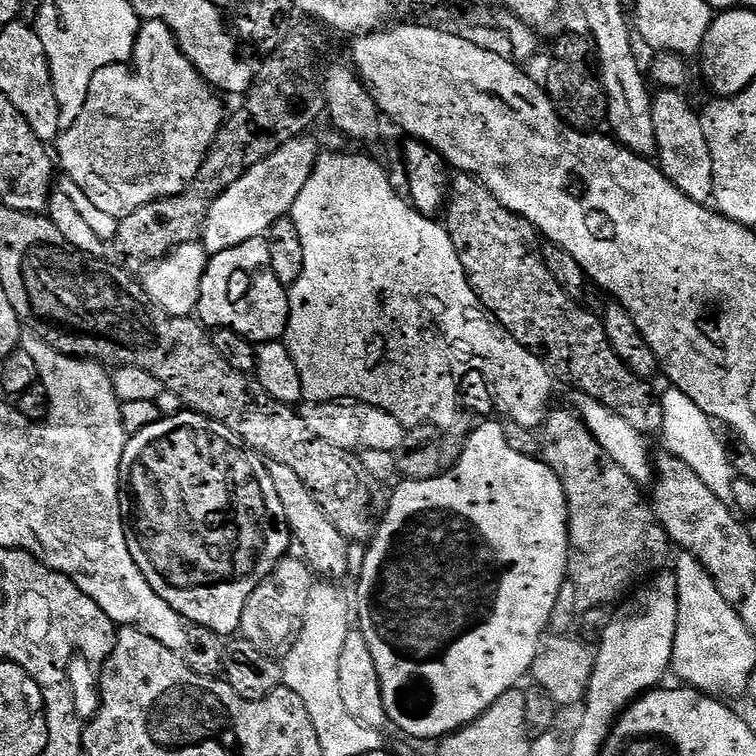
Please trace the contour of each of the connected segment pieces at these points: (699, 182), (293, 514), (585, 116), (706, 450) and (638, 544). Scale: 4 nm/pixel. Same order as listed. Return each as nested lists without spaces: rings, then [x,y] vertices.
[[[660,90],[652,97],[652,117],[658,147],[658,167],[674,182],[676,186],[688,197],[700,203],[707,203],[714,195],[714,162],[710,158],[710,142],[706,142],[706,130],[699,111],[692,109],[690,101],[684,97],[680,90]]]
[[[272,460],[268,464],[268,473],[270,478],[274,478],[274,490],[278,490],[282,510],[286,510],[286,518],[295,543],[298,548],[300,544],[301,550],[304,551],[303,559],[310,565],[313,573],[320,575],[321,572],[324,575],[321,577],[324,578],[346,575],[350,541],[340,533],[338,526],[334,526],[334,522],[330,522],[326,510],[322,510],[322,506],[318,506],[314,494],[306,486],[306,482],[302,482],[302,478],[298,478],[298,474],[290,466],[286,466],[286,462]]]
[[[591,35],[584,36],[568,36],[560,45],[554,49],[555,60],[551,67],[549,80],[546,85],[546,91],[552,97],[552,101],[556,103],[557,109],[562,113],[573,127],[581,130],[592,130],[597,126],[603,125],[608,115],[608,96],[604,93],[604,81],[601,73],[598,71],[598,55],[596,50],[596,41]]]
[[[669,387],[667,391],[661,393],[663,402],[663,430],[662,439],[665,440],[667,451],[680,460],[686,462],[688,466],[700,478],[710,490],[714,492],[724,504],[734,504],[734,484],[737,480],[734,473],[734,466],[728,454],[725,442],[716,432],[715,423],[697,404],[682,391]]]
[[[553,407],[549,411],[542,425],[542,459],[558,474],[568,499],[568,575],[571,587],[572,584],[576,587],[578,609],[615,605],[623,601],[637,585],[667,565],[664,563],[668,560],[670,549],[668,531],[660,524],[649,497],[640,493],[643,492],[641,485],[635,484],[630,474],[626,474],[626,470],[622,470],[622,466],[610,458],[610,454],[571,407]]]

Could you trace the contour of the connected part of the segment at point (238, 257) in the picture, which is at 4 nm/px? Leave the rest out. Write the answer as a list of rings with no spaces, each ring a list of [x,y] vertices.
[[[252,234],[209,259],[198,316],[209,329],[228,328],[257,346],[283,337],[288,328],[288,288],[274,272],[270,246],[263,235]]]

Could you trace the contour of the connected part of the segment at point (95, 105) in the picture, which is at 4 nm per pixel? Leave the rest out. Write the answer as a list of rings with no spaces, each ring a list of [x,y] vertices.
[[[144,20],[140,26],[140,33],[136,36],[136,45],[132,51],[130,63],[112,64],[109,68],[98,70],[98,74],[94,74],[94,78],[90,82],[90,94],[86,98],[86,106],[82,106],[82,114],[78,114],[78,118],[69,128],[61,131],[58,137],[58,145],[60,144],[60,156],[58,152],[59,167],[61,164],[64,167],[65,174],[74,183],[81,184],[84,187],[84,192],[88,195],[90,202],[89,205],[93,209],[110,214],[116,220],[121,221],[124,217],[134,214],[134,210],[138,210],[138,206],[146,206],[155,200],[173,196],[182,190],[186,190],[186,186],[190,186],[190,182],[198,174],[202,162],[208,157],[214,138],[220,132],[220,128],[224,125],[226,119],[224,104],[215,95],[217,93],[213,86],[201,76],[200,71],[189,60],[187,53],[181,47],[180,41],[176,39],[172,27],[162,20]]]

